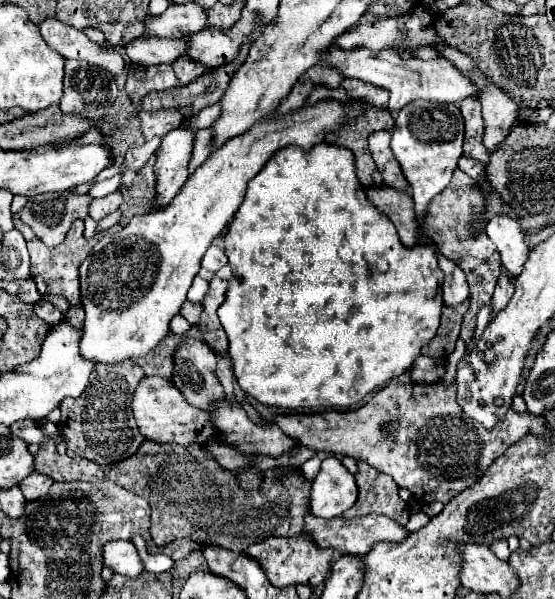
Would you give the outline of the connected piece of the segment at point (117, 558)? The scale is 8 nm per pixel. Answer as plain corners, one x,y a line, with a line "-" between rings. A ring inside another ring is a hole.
122,540
106,542
102,546
102,564
112,568
112,572
124,574
124,576
130,576
130,578
138,576
144,570
134,544
122,542

